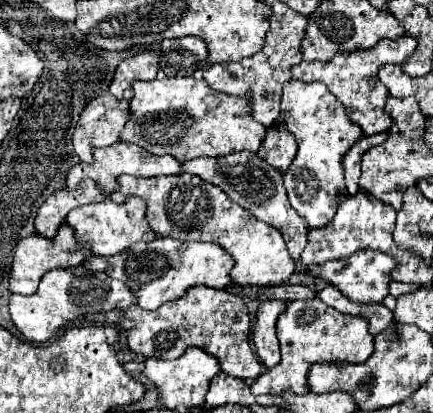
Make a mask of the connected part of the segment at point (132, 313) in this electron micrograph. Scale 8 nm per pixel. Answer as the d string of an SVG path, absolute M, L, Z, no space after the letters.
M192 286L182 298L162 304L158 310L142 310L138 304L130 308L114 308L110 314L118 318L118 326L126 332L126 344L132 352L146 358L174 360L190 346L196 346L218 358L220 368L232 376L244 380L254 380L262 374L262 364L252 352L248 334L250 334L250 316L244 300L238 294L208 288Z

